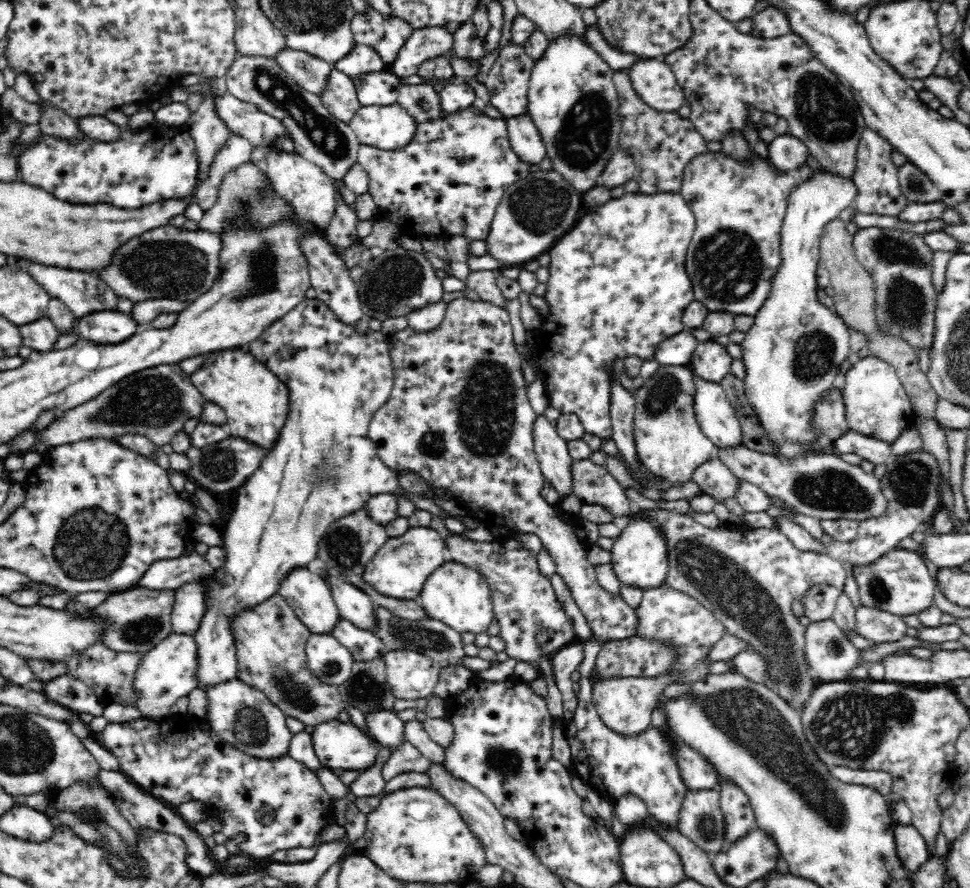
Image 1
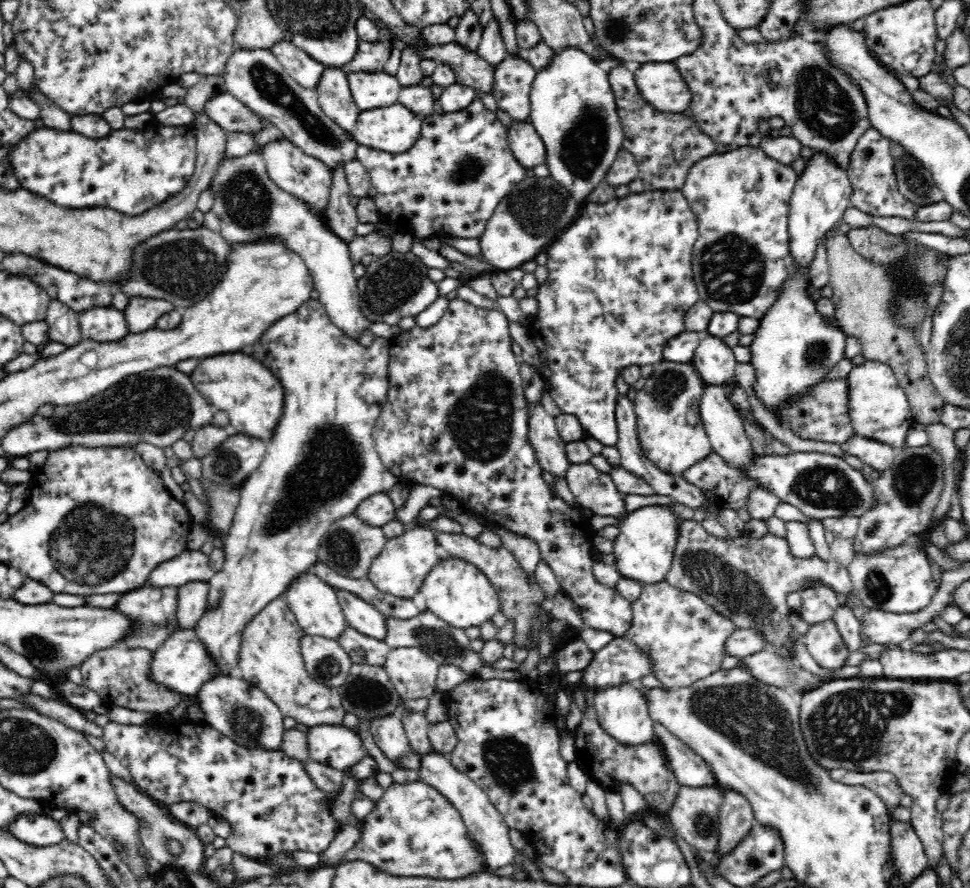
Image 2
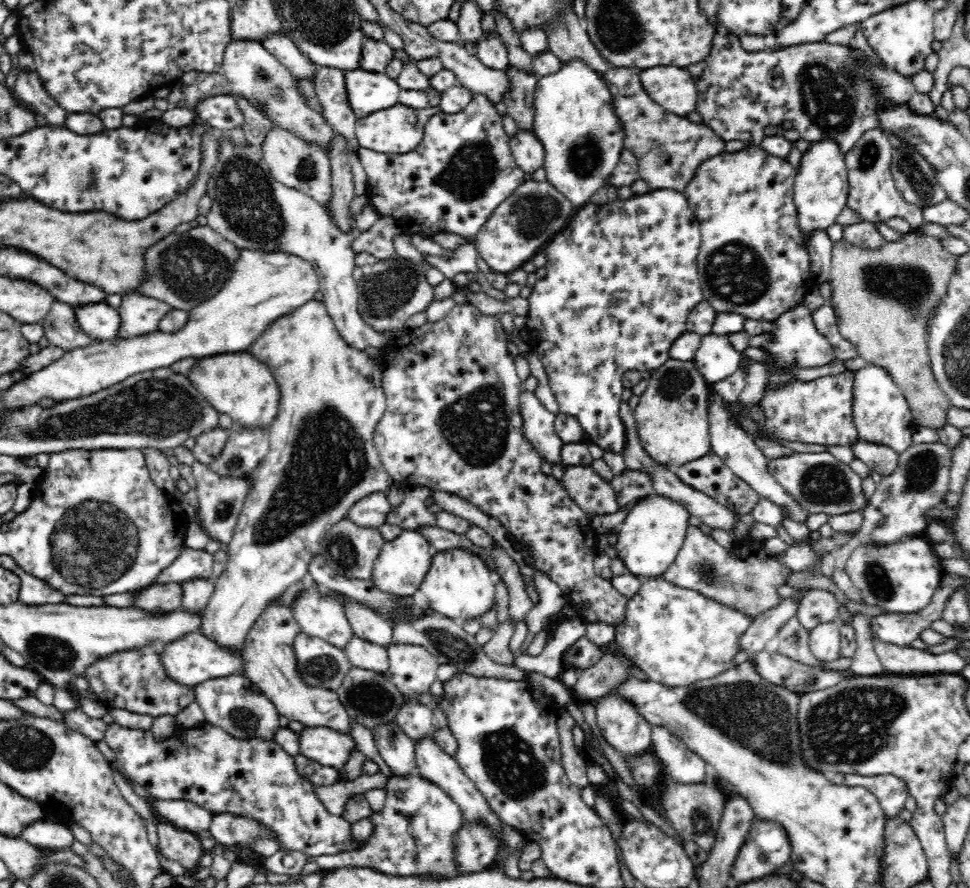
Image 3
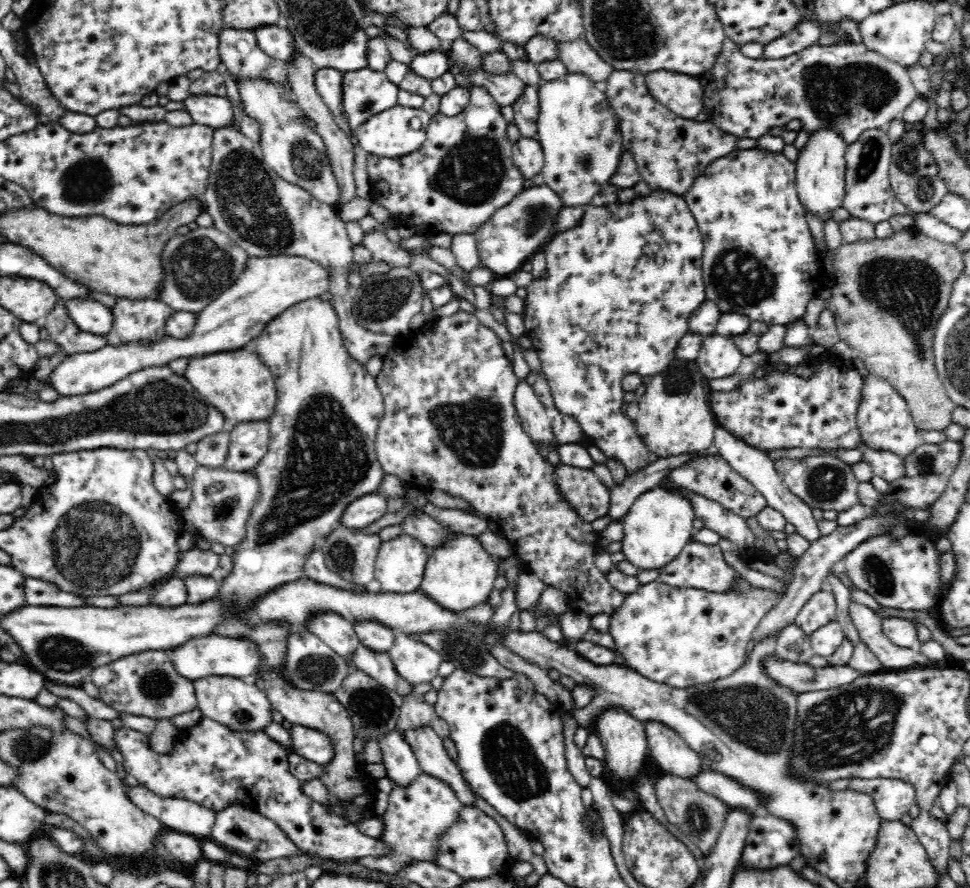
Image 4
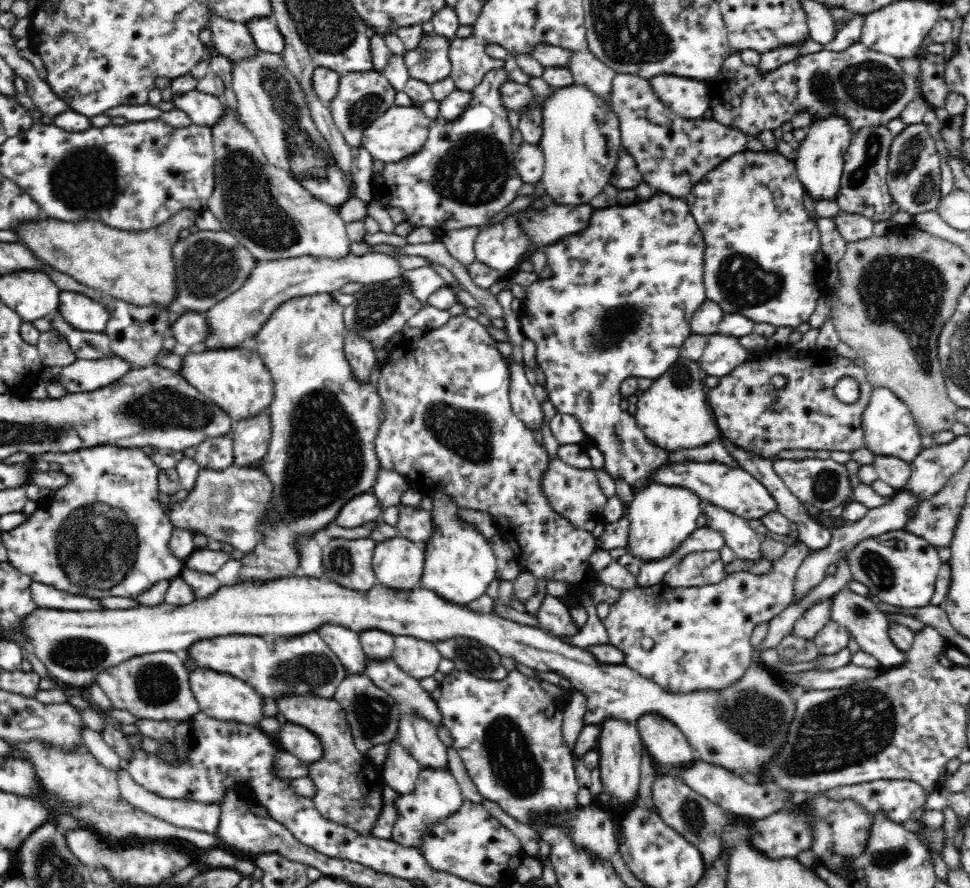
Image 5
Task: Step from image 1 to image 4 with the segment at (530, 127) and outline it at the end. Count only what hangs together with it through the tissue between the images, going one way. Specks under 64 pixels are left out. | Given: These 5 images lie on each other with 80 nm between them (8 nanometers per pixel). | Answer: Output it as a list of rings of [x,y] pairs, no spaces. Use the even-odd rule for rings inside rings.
[[[522,136],[512,146],[513,164],[520,169],[526,183],[542,172],[544,165],[543,148],[536,138]]]

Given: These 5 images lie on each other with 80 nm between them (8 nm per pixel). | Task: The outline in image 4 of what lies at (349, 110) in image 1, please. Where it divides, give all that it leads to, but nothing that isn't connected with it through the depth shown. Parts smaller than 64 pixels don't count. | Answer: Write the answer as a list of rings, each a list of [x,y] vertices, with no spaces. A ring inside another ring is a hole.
[[[334,68],[317,69],[315,72],[315,86],[320,98],[332,111],[337,125],[350,134],[350,125],[342,115],[343,74]]]

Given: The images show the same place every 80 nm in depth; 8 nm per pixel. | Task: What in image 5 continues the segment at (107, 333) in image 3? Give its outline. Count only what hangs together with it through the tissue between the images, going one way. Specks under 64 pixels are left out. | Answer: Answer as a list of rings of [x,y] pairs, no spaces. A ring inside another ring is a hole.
[[[61,291],[59,308],[65,323],[88,332],[103,332],[110,315],[104,304],[78,292]]]

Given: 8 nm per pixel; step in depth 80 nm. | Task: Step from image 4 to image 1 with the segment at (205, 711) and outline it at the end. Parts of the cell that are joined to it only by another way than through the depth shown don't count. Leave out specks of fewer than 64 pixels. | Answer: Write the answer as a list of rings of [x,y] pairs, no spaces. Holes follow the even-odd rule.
[[[238,677],[204,688],[207,696],[206,719],[211,730],[242,752],[258,758],[275,759],[288,752],[292,732],[286,727],[286,715],[257,688]]]

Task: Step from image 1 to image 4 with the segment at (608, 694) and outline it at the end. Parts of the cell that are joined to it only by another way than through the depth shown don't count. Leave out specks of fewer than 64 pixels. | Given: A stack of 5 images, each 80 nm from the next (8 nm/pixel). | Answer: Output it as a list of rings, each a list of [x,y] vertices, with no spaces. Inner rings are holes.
[[[606,709],[597,718],[593,729],[600,738],[604,751],[603,778],[618,781],[622,790],[626,790],[628,786],[632,787],[636,783],[636,777],[644,766],[643,763],[646,760],[646,754],[648,754],[644,723],[632,715],[628,715],[624,709]]]

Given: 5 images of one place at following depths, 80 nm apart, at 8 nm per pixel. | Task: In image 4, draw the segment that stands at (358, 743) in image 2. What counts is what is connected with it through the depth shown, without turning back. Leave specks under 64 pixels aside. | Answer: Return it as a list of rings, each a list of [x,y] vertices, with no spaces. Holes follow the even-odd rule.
[[[292,725],[288,729],[288,733],[292,739],[290,752],[321,765],[328,764],[332,760],[334,745],[332,745],[330,737],[324,732],[302,725]]]

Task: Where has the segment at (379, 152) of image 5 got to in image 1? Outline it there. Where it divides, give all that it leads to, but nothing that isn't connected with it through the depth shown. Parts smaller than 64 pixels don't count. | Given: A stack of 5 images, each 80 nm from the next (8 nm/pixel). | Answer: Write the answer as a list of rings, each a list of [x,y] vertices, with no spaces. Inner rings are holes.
[[[397,102],[388,106],[361,106],[349,125],[361,144],[394,152],[411,144],[418,126]]]

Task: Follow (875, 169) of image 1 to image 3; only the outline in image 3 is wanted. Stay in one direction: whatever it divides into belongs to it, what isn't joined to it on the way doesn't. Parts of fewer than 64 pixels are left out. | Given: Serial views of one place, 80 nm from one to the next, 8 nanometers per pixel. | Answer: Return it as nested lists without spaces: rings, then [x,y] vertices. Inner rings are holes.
[[[878,127],[866,131],[856,142],[855,148],[845,154],[849,186],[846,206],[858,213],[862,221],[879,224],[890,220],[890,218],[900,217],[907,220],[912,225],[913,230],[919,230],[925,222],[922,209],[906,202],[900,192],[896,190],[892,180],[891,161],[893,150],[887,131]]]

